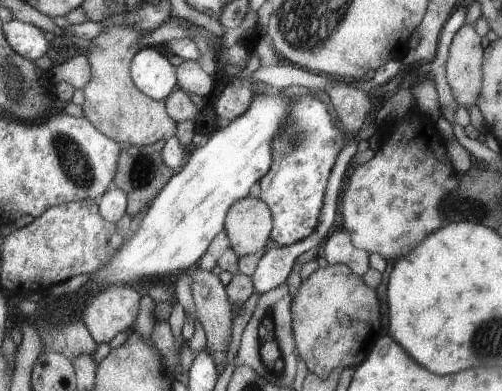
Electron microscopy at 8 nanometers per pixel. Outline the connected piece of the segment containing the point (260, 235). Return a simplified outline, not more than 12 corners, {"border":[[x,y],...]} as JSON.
{"border":[[247,196],[230,207],[225,230],[240,258],[265,248],[273,212]]}

